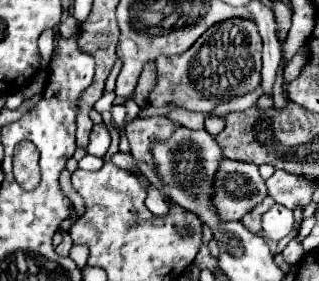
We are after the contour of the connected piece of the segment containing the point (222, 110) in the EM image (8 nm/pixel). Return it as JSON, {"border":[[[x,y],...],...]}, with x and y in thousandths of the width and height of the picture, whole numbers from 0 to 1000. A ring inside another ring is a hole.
{"border":[[[812,310],[812,317],[793,324],[793,331],[737,345],[730,359],[687,374],[687,381],[668,395],[668,409],[674,409],[674,416],[699,416],[705,402],[724,402],[724,395],[762,395],[762,388],[781,388],[781,381],[793,381],[793,374],[806,367],[806,352],[812,352],[818,338],[824,338],[824,331],[818,331],[818,310]]]}

